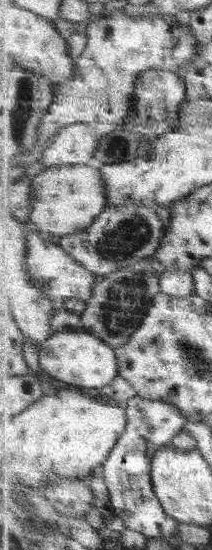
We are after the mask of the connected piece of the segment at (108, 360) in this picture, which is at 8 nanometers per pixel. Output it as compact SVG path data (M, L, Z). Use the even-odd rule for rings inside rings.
M85 329L58 332L42 343L34 358L35 364L46 371L49 377L76 385L85 391L95 392L112 385L121 376L121 360L117 349L100 336Z

